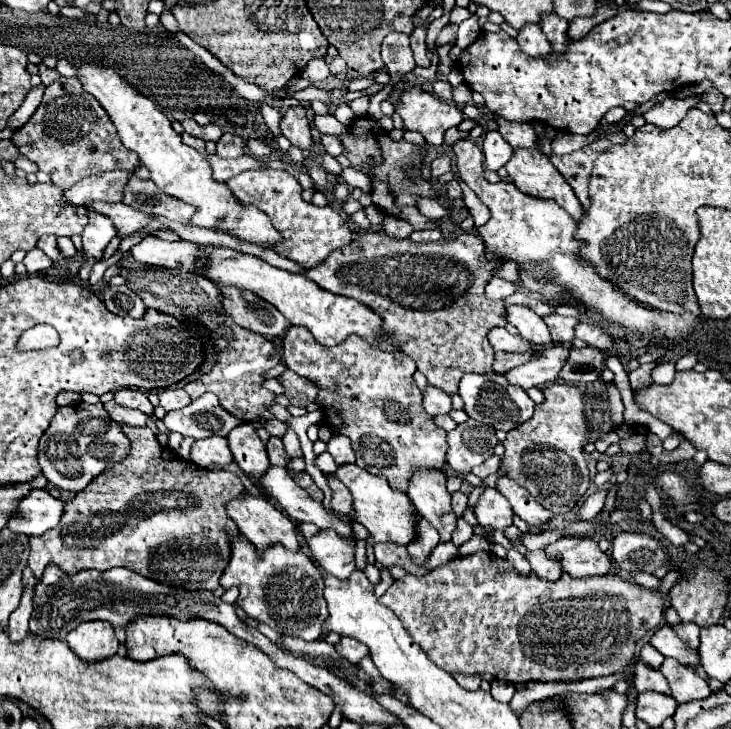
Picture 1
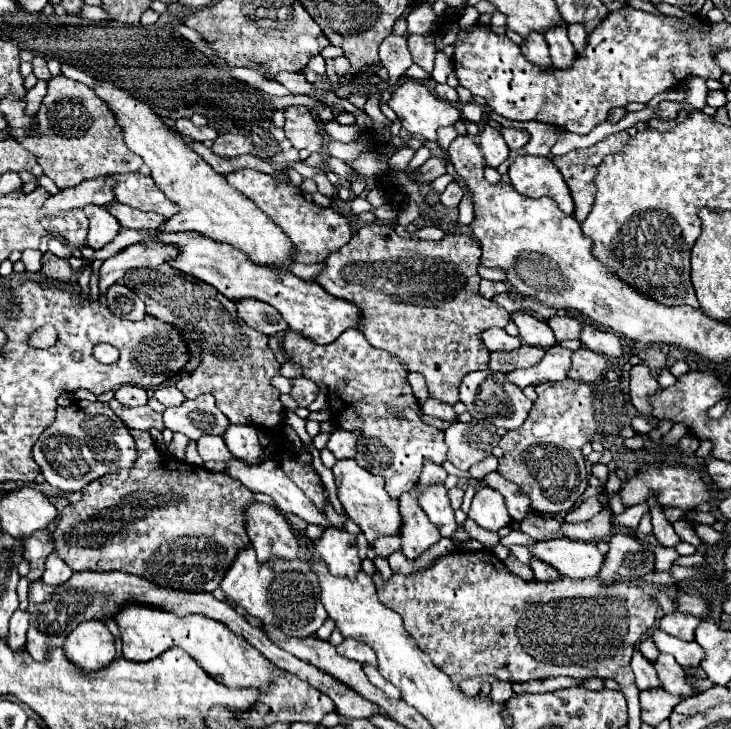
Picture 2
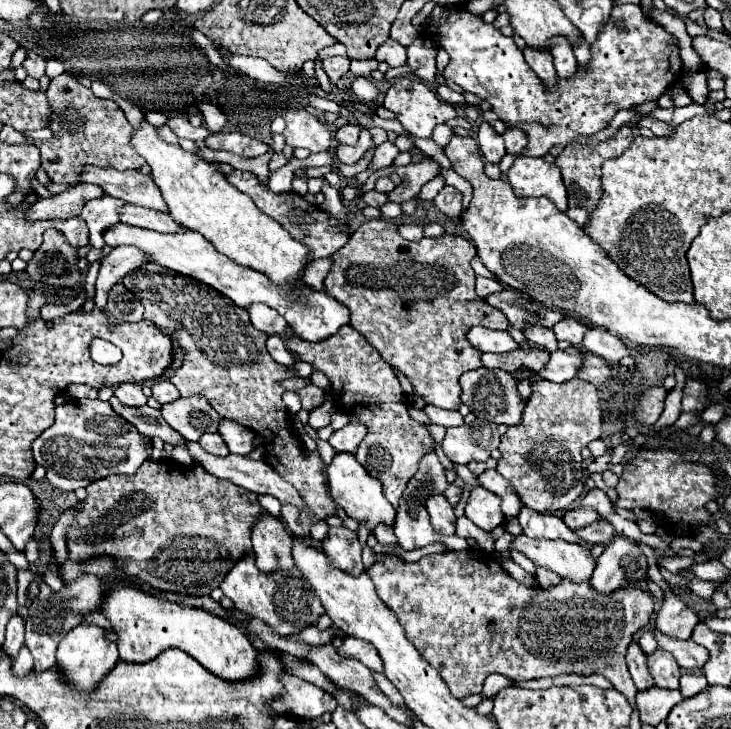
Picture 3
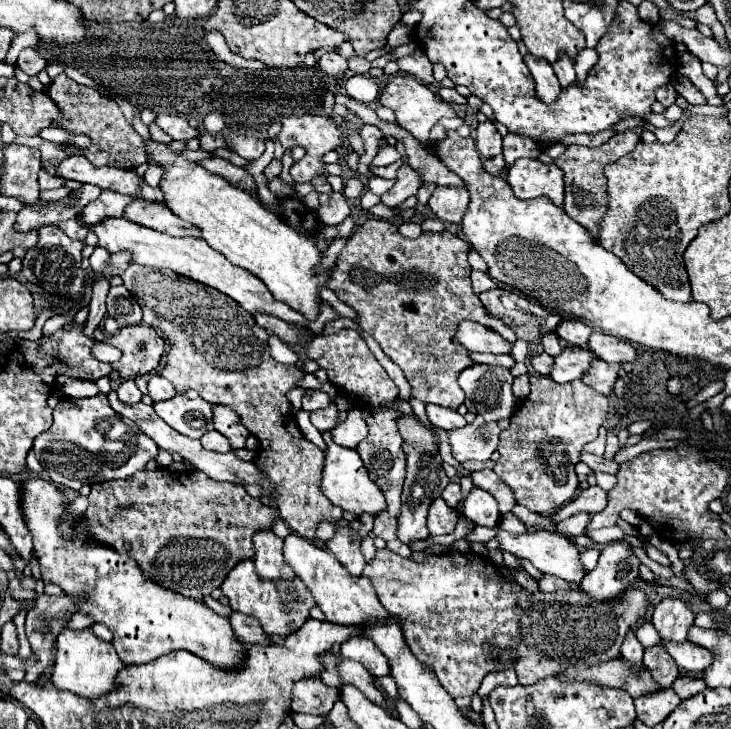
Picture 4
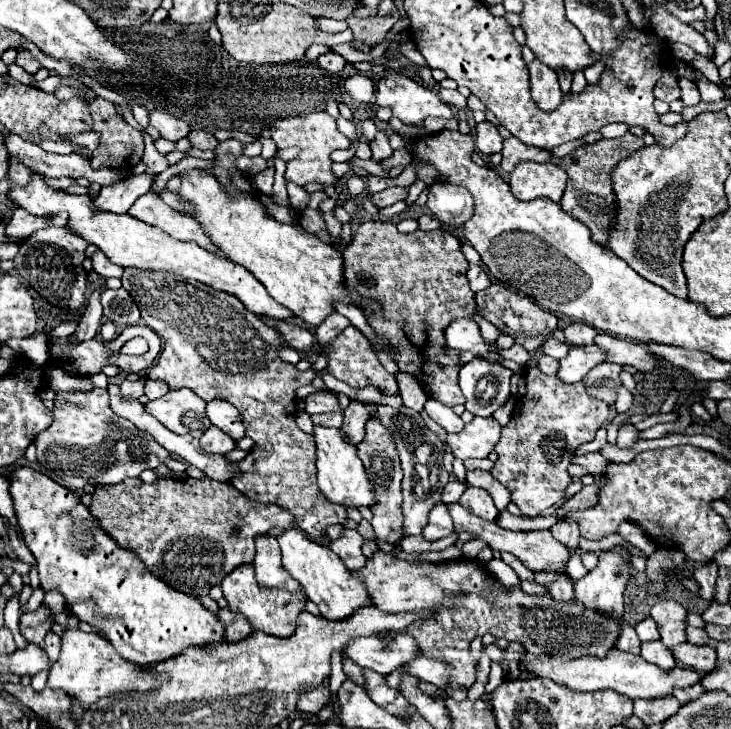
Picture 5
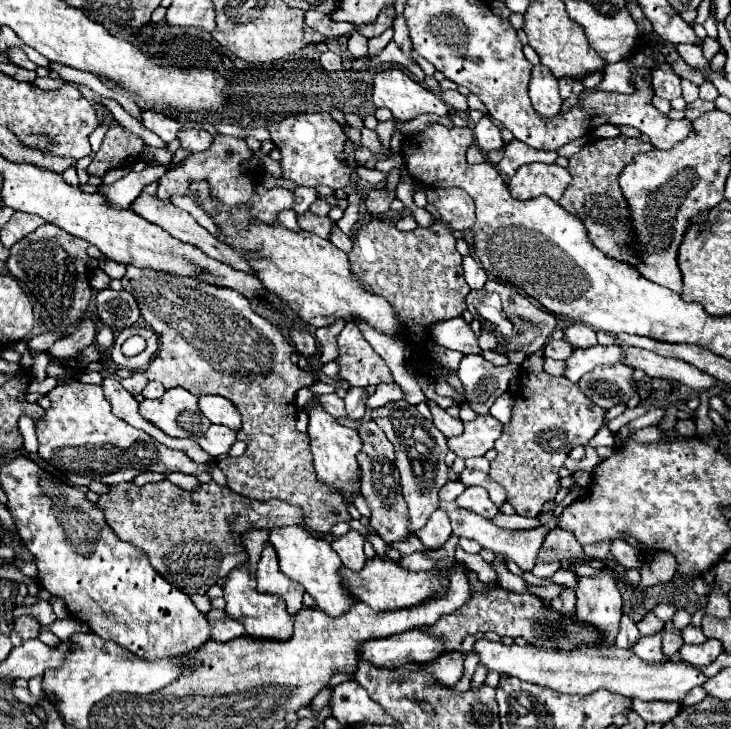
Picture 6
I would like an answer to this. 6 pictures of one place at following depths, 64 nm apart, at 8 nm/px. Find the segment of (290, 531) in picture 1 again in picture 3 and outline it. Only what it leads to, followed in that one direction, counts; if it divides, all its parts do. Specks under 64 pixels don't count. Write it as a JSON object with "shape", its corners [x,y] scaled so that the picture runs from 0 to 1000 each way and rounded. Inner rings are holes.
{"shape":[[[361,700],[361,705],[353,708],[350,719],[345,722],[345,752],[350,757],[350,776],[361,785],[372,785],[380,779],[399,779],[399,733],[389,724],[383,711],[375,711],[369,702]]]}

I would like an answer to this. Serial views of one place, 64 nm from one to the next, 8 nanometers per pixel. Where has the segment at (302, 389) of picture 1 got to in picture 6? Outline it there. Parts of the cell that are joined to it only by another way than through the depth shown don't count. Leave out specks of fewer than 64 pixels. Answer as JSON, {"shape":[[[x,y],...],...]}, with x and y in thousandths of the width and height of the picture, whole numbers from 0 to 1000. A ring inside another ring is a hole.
{"shape":[[[443,540],[435,546],[438,557],[457,573],[473,573],[473,562],[471,562],[471,551],[462,546],[462,540]]]}

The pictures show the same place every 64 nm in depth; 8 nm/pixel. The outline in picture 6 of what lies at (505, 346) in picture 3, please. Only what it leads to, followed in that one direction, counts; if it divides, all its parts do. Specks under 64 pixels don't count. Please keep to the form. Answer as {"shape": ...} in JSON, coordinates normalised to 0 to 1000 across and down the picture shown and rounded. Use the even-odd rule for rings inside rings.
{"shape":[[[632,433],[607,439],[607,442],[599,442],[596,447],[591,447],[588,464],[596,472],[616,477],[616,480],[627,480],[635,486],[659,486],[651,458],[646,455],[643,444]]]}

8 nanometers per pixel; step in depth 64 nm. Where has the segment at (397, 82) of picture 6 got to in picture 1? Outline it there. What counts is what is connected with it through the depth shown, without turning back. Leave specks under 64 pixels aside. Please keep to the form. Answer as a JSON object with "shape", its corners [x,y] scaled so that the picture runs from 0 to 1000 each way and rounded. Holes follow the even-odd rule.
{"shape":[[[561,121],[547,132],[550,148],[542,148],[553,165],[555,178],[575,181],[585,198],[605,200],[607,181],[613,176],[629,173],[635,156],[627,145],[602,140],[594,129],[585,129],[575,121]]]}

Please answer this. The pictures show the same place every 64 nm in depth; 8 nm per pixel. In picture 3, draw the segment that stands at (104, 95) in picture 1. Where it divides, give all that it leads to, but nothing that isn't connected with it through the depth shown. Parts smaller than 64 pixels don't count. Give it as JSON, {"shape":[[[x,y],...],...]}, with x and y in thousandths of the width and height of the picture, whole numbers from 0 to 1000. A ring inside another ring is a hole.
{"shape":[[[194,162],[192,176],[183,176],[178,198],[208,230],[208,244],[222,261],[233,296],[244,310],[274,318],[295,337],[295,343],[331,365],[367,376],[372,387],[410,381],[413,368],[421,362],[421,340],[405,332],[378,302],[353,288],[350,280],[334,263],[323,261],[287,222],[249,206],[246,198],[224,195],[216,187],[213,173],[202,170],[200,162]]]}

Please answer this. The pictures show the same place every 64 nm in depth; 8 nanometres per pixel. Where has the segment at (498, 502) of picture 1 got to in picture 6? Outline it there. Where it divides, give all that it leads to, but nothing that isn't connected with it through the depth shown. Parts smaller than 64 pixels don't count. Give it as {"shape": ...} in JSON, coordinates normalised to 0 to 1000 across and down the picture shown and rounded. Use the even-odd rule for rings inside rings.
{"shape":[[[643,667],[637,669],[629,683],[624,686],[629,694],[640,697],[640,700],[648,700],[651,705],[662,708],[662,711],[676,711],[681,705],[681,697],[676,694],[676,689],[670,686],[668,675],[662,669],[651,669],[651,667]]]}

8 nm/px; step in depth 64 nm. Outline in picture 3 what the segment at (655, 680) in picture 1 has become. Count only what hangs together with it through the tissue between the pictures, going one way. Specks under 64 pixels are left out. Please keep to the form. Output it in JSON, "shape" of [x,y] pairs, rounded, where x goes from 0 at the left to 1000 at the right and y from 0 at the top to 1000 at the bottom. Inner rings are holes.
{"shape":[[[865,881],[865,886],[859,889],[859,916],[862,916],[865,933],[867,933],[873,947],[895,941],[895,933],[889,930],[889,922],[886,922],[884,900],[881,900],[881,894],[876,892],[876,886],[870,881]]]}

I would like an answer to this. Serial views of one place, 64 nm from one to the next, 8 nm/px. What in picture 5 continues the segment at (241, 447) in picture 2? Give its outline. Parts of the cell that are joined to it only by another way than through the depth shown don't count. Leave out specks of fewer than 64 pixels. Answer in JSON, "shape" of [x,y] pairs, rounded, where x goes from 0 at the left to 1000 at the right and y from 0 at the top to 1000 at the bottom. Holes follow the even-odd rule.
{"shape":[[[290,549],[285,551],[282,557],[282,568],[287,573],[287,579],[301,587],[304,593],[309,593],[315,601],[320,601],[323,606],[334,601],[334,582],[331,582],[331,573],[326,568],[326,562],[306,551],[306,549]]]}

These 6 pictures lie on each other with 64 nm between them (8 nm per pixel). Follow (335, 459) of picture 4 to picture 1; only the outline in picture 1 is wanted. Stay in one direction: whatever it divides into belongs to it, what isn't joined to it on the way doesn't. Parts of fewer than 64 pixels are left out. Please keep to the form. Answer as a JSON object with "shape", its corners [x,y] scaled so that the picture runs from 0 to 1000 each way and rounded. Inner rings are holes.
{"shape":[[[487,636],[465,639],[460,645],[460,653],[479,669],[484,680],[484,697],[487,697],[487,711],[492,719],[498,719],[506,730],[506,746],[514,743],[539,743],[547,749],[558,749],[569,741],[572,733],[572,700],[558,683],[555,675],[534,669],[531,658],[525,653],[509,653],[503,645],[490,642]]]}

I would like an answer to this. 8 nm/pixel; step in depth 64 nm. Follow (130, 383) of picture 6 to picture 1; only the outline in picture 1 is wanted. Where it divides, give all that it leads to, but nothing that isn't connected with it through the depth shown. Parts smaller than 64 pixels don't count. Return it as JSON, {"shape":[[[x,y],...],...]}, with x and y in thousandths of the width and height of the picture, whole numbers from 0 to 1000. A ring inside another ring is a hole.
{"shape":[[[170,532],[170,535],[159,538],[156,549],[159,549],[159,554],[164,554],[170,560],[183,560],[183,562],[192,562],[192,565],[197,565],[200,569],[211,568],[211,557],[205,554],[200,538]]]}

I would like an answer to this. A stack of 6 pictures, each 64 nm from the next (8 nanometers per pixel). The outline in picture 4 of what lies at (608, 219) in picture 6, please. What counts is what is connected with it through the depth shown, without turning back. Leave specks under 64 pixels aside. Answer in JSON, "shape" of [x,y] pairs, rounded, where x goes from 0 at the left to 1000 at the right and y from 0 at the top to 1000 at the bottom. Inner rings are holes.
{"shape":[[[856,176],[854,181],[845,181],[837,187],[832,195],[826,195],[818,203],[804,203],[804,200],[777,200],[769,214],[763,214],[758,222],[763,230],[772,236],[772,250],[774,250],[774,274],[772,274],[772,291],[785,299],[791,307],[796,307],[810,324],[818,321],[818,299],[826,291],[829,283],[829,250],[826,250],[826,236],[824,230],[832,222],[840,222],[843,217],[851,217],[867,200],[876,195],[876,187]]]}

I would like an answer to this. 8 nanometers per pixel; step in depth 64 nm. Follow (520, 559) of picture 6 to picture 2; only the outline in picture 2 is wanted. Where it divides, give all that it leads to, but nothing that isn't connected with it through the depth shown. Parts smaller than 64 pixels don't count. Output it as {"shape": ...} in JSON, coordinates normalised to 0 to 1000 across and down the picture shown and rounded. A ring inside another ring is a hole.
{"shape":[[[780,738],[736,743],[725,752],[725,760],[750,771],[777,793],[818,790],[821,779],[826,776],[826,760],[821,760],[813,743],[793,743]]]}

